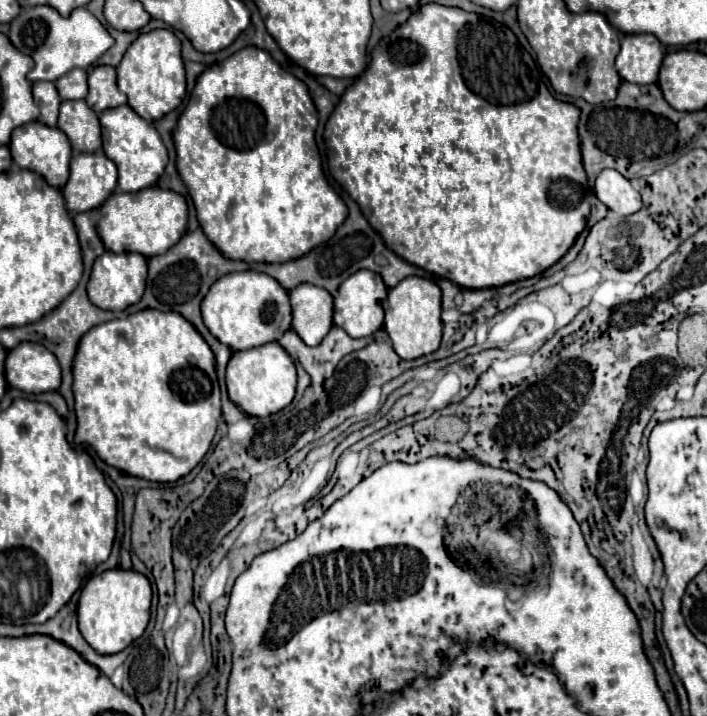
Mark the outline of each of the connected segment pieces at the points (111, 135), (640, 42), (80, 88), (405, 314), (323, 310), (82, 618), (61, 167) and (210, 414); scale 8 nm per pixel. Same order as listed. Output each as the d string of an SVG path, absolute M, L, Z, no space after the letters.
M122 104L116 108L104 110L100 114L100 126L102 126L104 152L118 168L118 188L122 192L138 192L140 188L154 186L168 162L166 146L162 144L154 124L136 116L136 112L132 112L128 104Z
M626 34L616 56L616 70L622 80L654 84L664 58L664 48L652 34Z
M74 68L72 72L66 72L56 80L56 88L62 100L78 100L88 94L88 84L86 84L86 70Z
M408 276L404 278L398 286L388 290L388 298L384 300L384 330L388 332L388 336L394 342L394 350L402 360L412 360L412 358L420 358L424 354L432 354L434 350L438 350L440 346L440 338L442 338L442 320L440 320L440 288L420 276Z
M300 284L290 292L292 330L308 344L316 346L332 328L332 296L314 284Z
M122 568L106 570L98 576L92 576L82 588L78 600L80 632L96 652L116 654L144 634L150 620L150 606L152 586L144 574Z
M38 120L18 126L12 132L10 152L12 152L14 164L18 164L20 168L32 168L34 172L40 172L40 176L44 176L48 180L48 184L52 184L54 188L62 188L66 184L72 150L70 150L68 138L58 128L50 128Z
M140 310L134 312L126 318L120 320L110 320L104 324L98 324L96 328L90 328L80 344L78 344L78 352L74 358L74 398L76 398L76 418L78 418L78 428L76 428L76 436L74 436L74 444L86 444L90 448L96 450L96 454L110 466L130 474L130 476L140 476L152 482L174 482L182 476L186 476L210 450L212 438L216 434L218 422L222 418L222 410L220 410L220 386L218 386L218 378L216 378L216 368L214 368L214 354L210 350L210 346L206 344L206 340L198 334L198 330L184 320L178 312L160 312L160 310Z

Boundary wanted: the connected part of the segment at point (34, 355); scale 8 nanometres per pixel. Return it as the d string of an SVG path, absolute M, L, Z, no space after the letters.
M24 342L8 350L6 380L12 388L40 394L60 388L60 364L56 356L36 342Z

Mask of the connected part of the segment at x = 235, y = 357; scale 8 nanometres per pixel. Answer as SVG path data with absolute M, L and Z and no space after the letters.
M270 342L244 352L234 352L226 368L226 386L230 400L248 416L270 416L286 408L296 394L296 368L292 358L280 348L278 342Z

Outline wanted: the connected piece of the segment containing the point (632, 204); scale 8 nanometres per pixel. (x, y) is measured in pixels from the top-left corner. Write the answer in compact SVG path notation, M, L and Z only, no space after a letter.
M602 170L594 186L596 198L616 214L634 214L642 208L640 194L632 188L630 180L620 176L617 170Z

